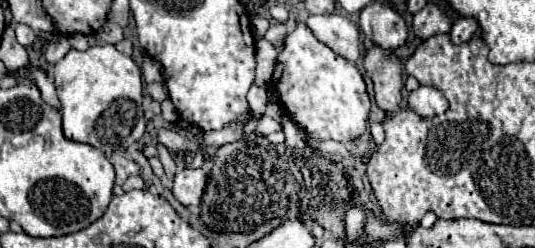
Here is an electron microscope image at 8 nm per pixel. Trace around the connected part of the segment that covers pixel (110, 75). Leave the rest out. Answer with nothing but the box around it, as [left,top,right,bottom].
[54,46,146,156]

